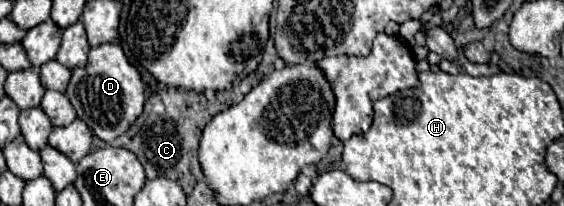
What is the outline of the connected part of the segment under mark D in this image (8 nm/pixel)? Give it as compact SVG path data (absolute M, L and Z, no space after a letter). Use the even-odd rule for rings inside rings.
M103 43L93 47L89 51L87 65L73 69L65 95L75 107L77 117L83 119L87 127L91 127L91 131L107 143L123 135L137 121L145 103L141 73L129 63L119 43Z

